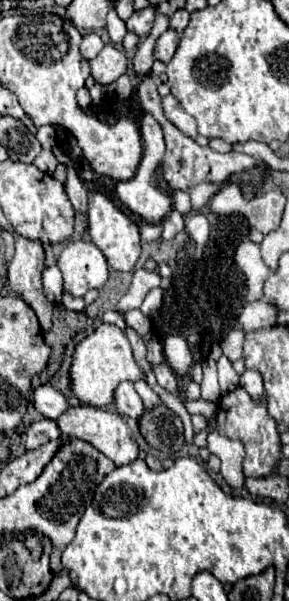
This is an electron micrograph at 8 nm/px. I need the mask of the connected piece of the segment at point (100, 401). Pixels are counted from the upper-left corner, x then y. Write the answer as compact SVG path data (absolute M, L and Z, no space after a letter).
M100 324L92 334L88 334L82 342L78 342L72 366L70 366L70 392L88 406L102 408L114 402L114 390L122 380L144 380L144 372L136 364L132 356L132 348L128 338L112 324Z

